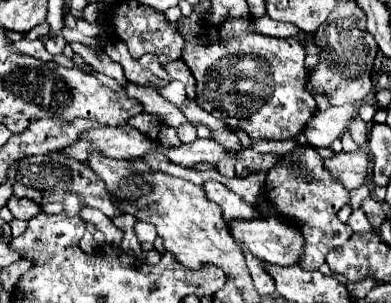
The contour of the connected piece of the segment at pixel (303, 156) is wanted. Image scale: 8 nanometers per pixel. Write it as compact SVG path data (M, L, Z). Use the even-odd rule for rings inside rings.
M310 146L298 148L283 156L283 159L273 169L271 169L265 179L265 197L269 199L269 203L273 205L273 209L277 213L281 213L287 221L293 221L295 227L299 229L299 233L303 235L305 239L305 245L303 245L303 257L299 259L299 267L305 269L305 271L317 271L323 263L325 263L325 257L331 249L343 245L351 235L351 227L347 227L345 223L341 223L337 219L337 211L349 203L349 191L345 189L345 185L337 179L333 179L330 173L323 167L324 159ZM297 163L303 173L311 173L313 179L311 181L305 181L305 177L301 173L295 173L291 170L291 165Z

